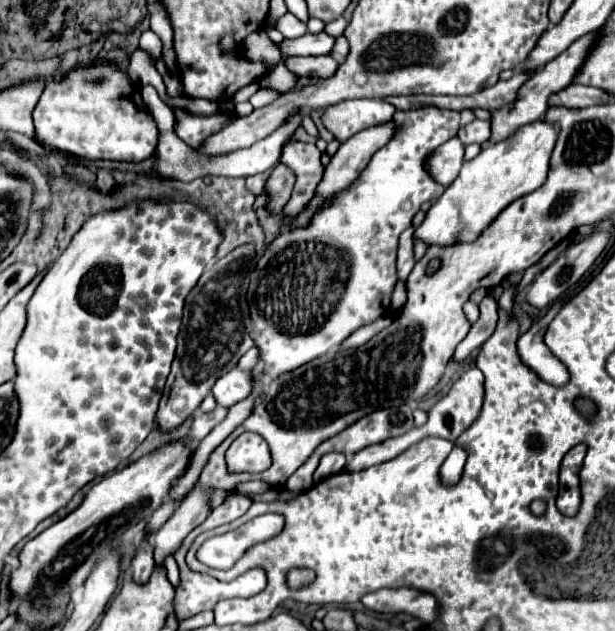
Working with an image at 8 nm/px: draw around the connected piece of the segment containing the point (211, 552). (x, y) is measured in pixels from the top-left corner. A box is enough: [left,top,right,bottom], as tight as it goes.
[197,513,283,569]

